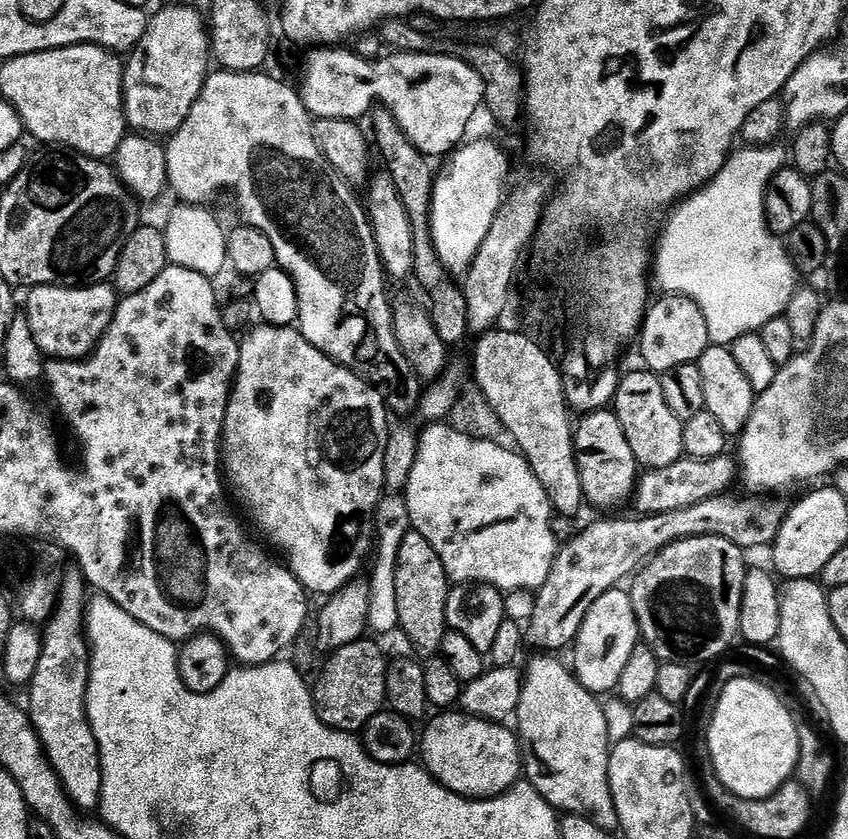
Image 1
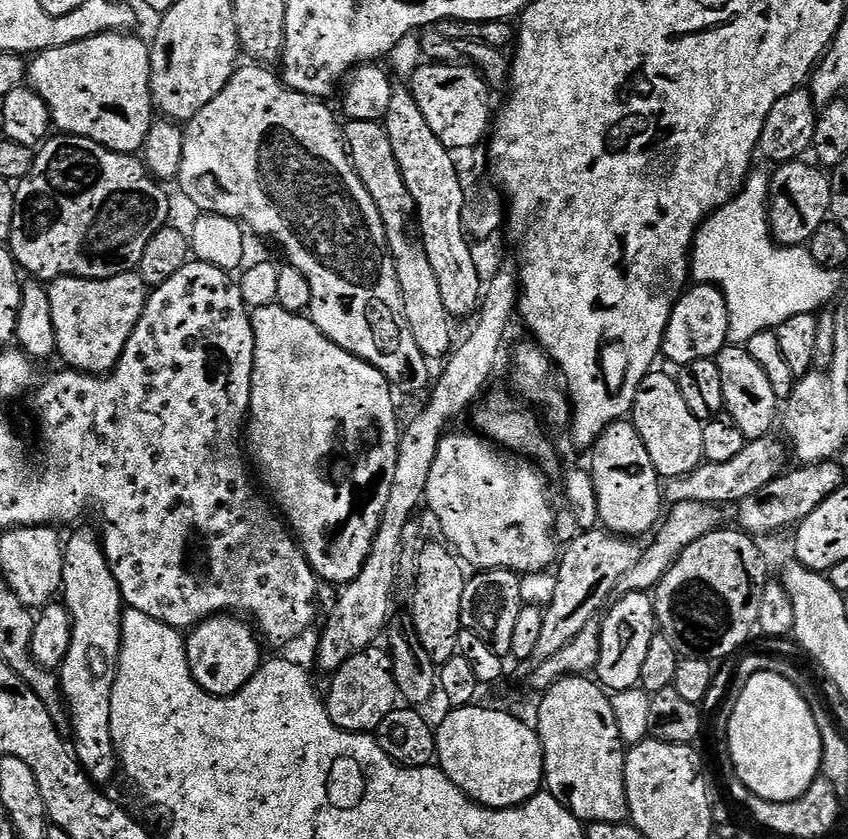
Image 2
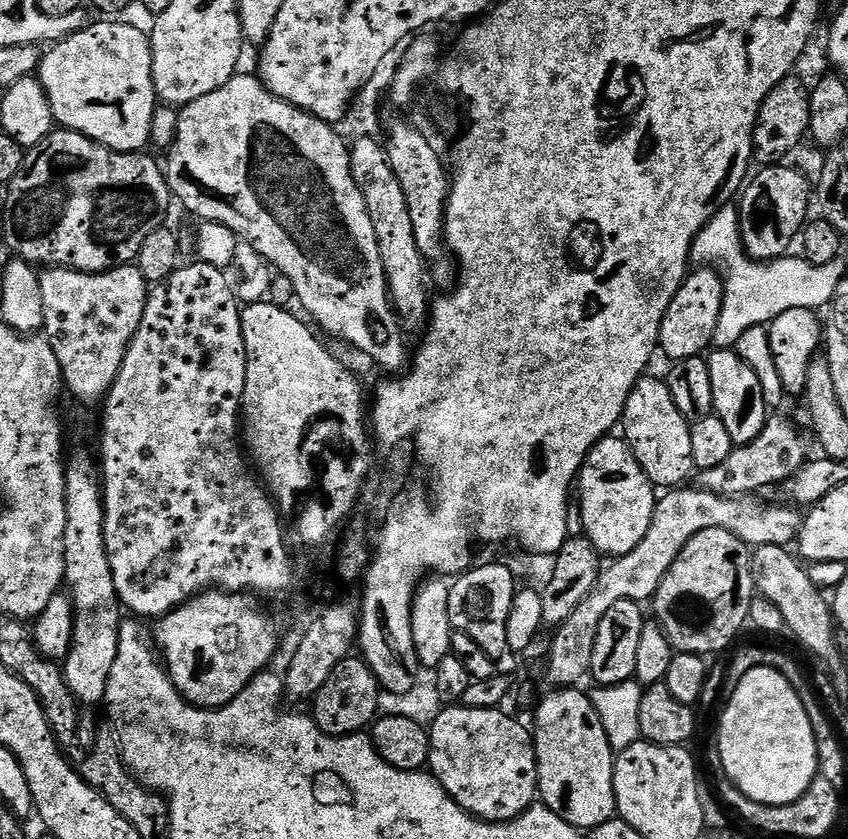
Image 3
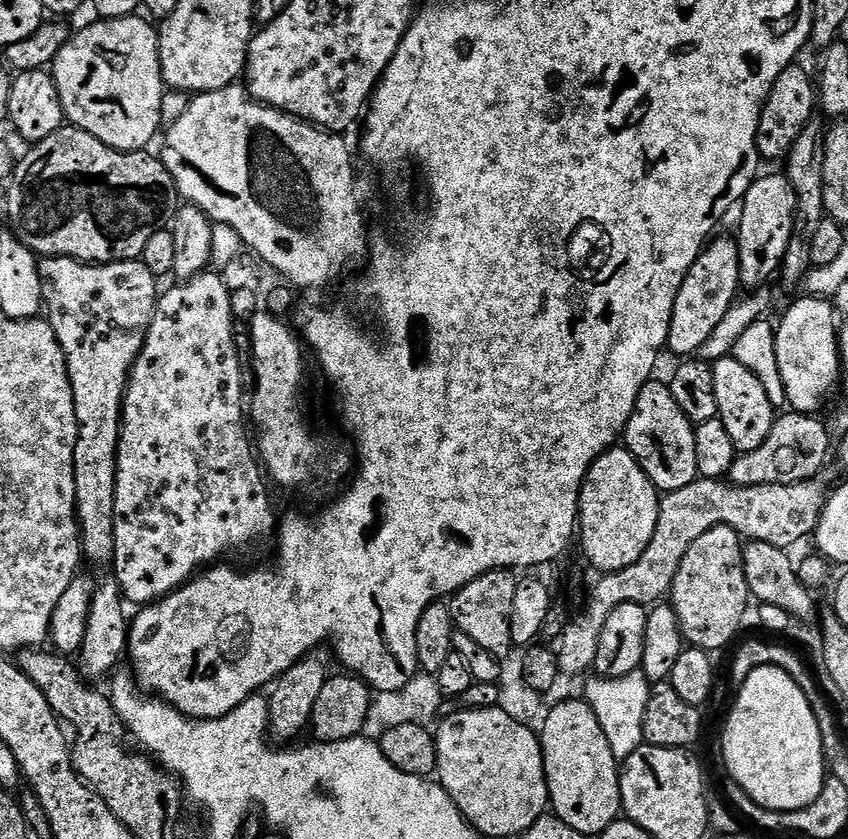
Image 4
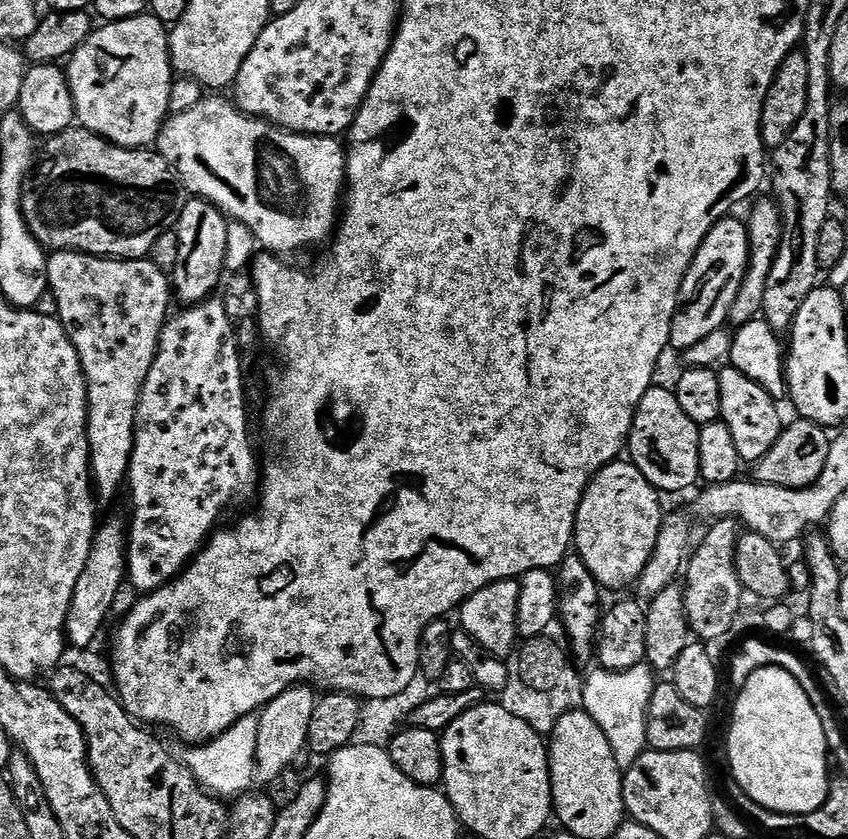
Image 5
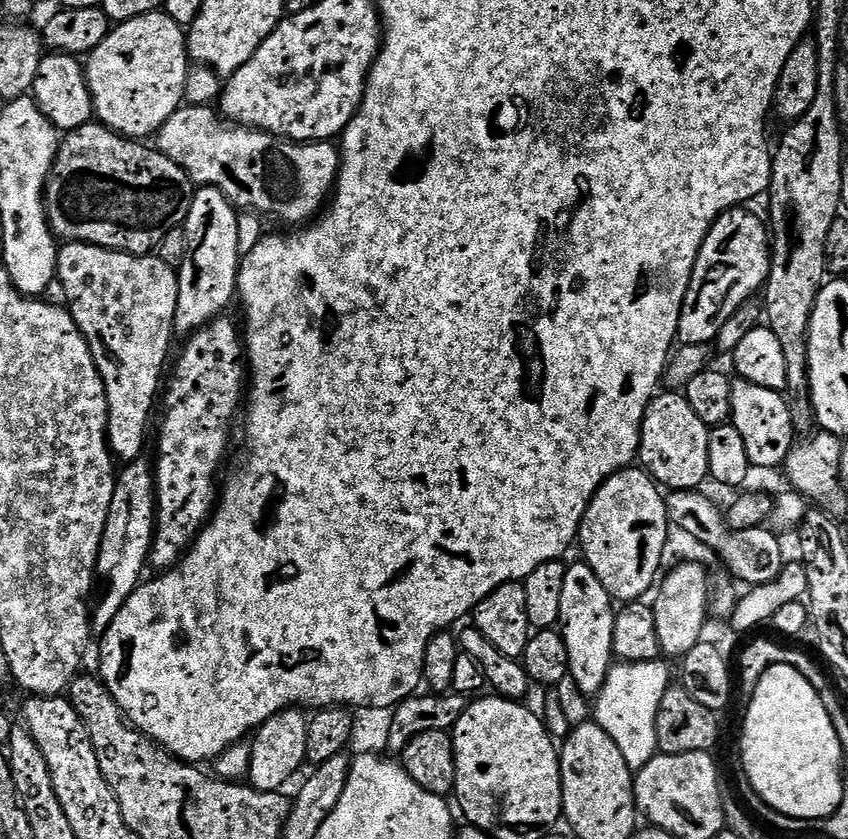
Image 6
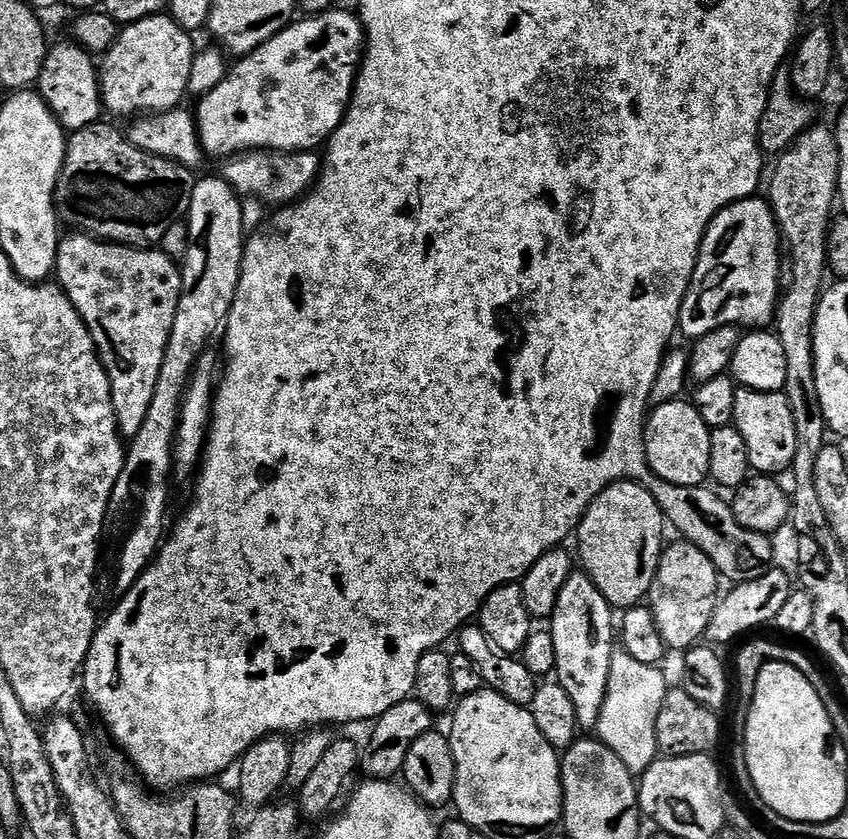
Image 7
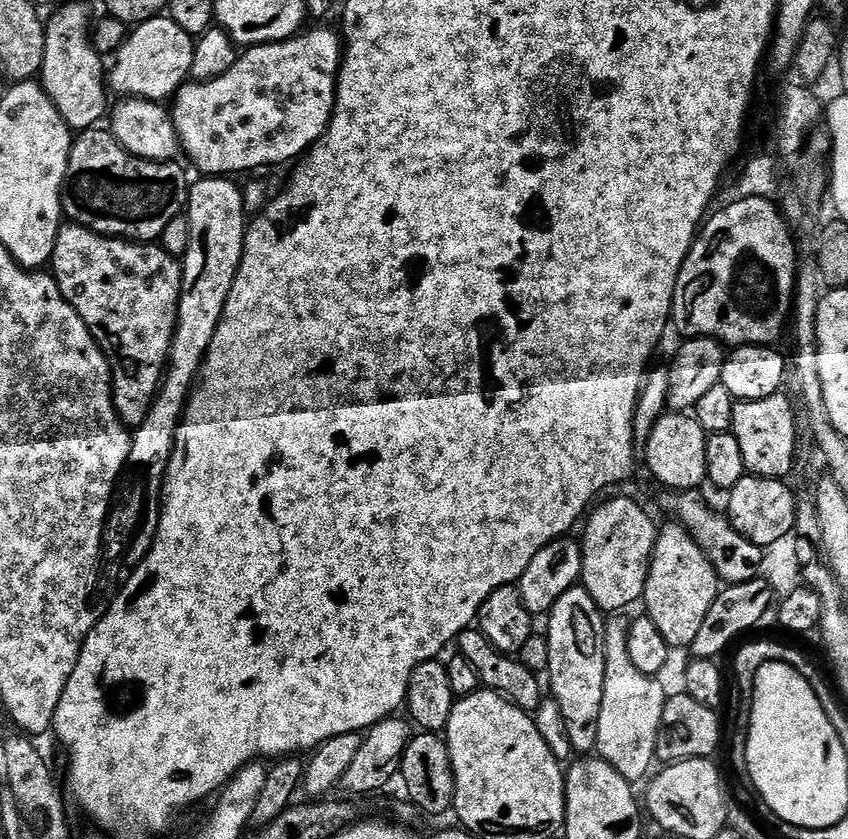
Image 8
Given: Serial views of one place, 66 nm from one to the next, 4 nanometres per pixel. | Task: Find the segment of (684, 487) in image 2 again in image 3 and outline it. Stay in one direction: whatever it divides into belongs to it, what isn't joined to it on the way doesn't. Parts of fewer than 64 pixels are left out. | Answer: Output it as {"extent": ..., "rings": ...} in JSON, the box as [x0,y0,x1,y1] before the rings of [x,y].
{"extent":[703,421,806,497],"rings":[[[773,421],[774,434],[767,435],[767,438],[756,439],[744,447],[733,447],[732,453],[725,458],[725,461],[714,468],[703,469],[703,487],[716,495],[740,497],[760,494],[763,488],[771,484],[783,485],[791,479],[806,464],[804,458],[804,444],[800,436],[788,424],[782,421]]]}

